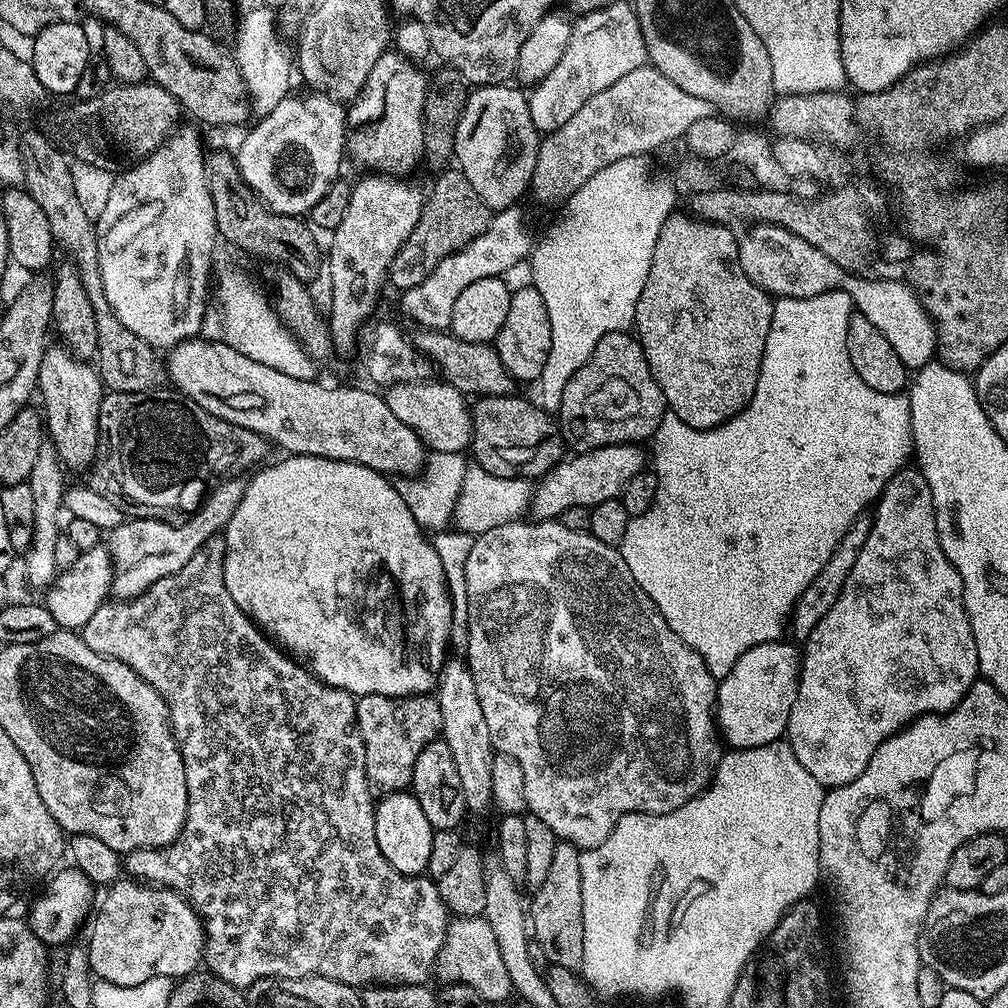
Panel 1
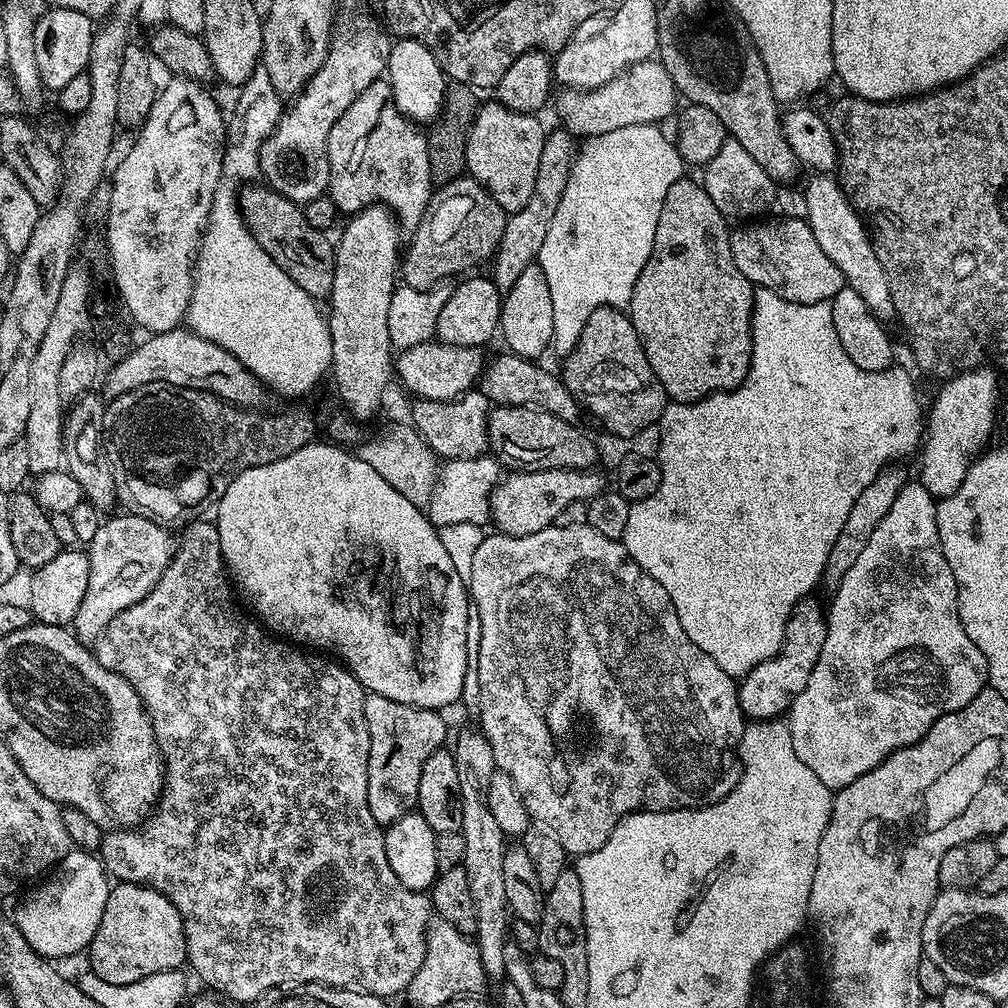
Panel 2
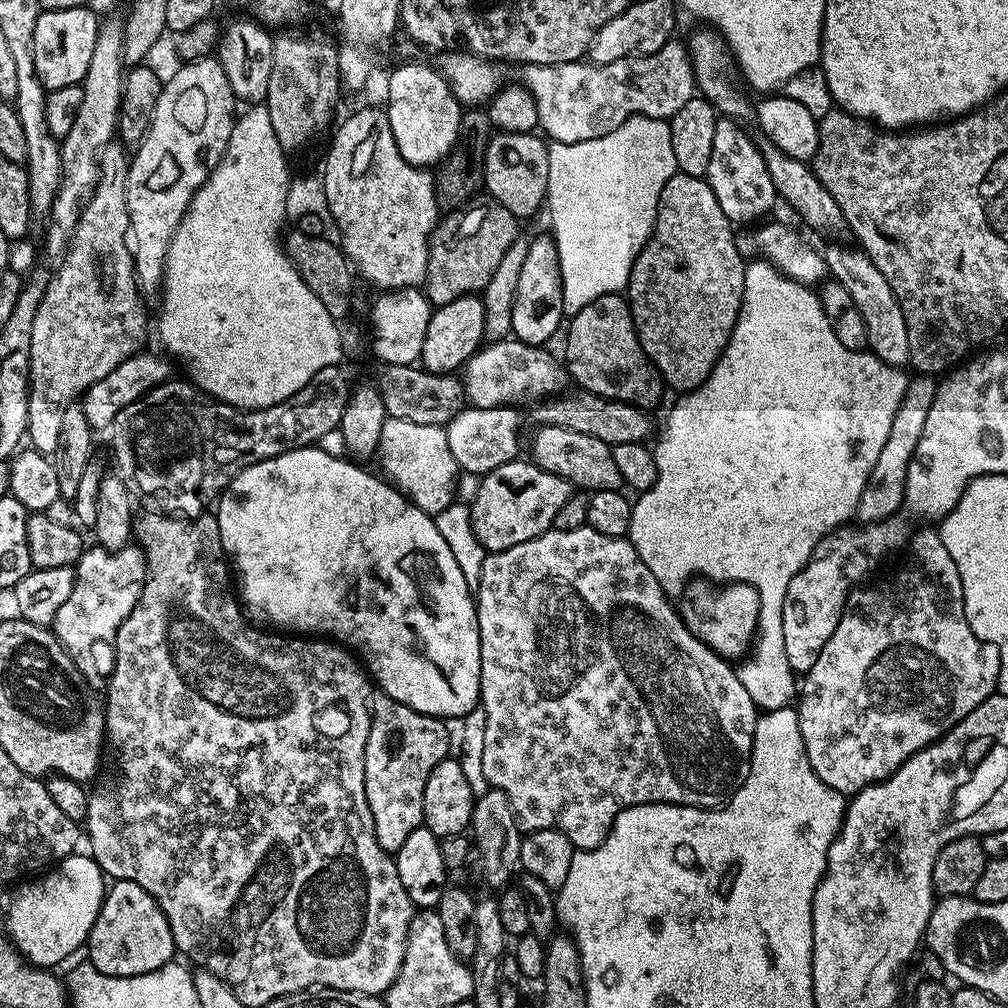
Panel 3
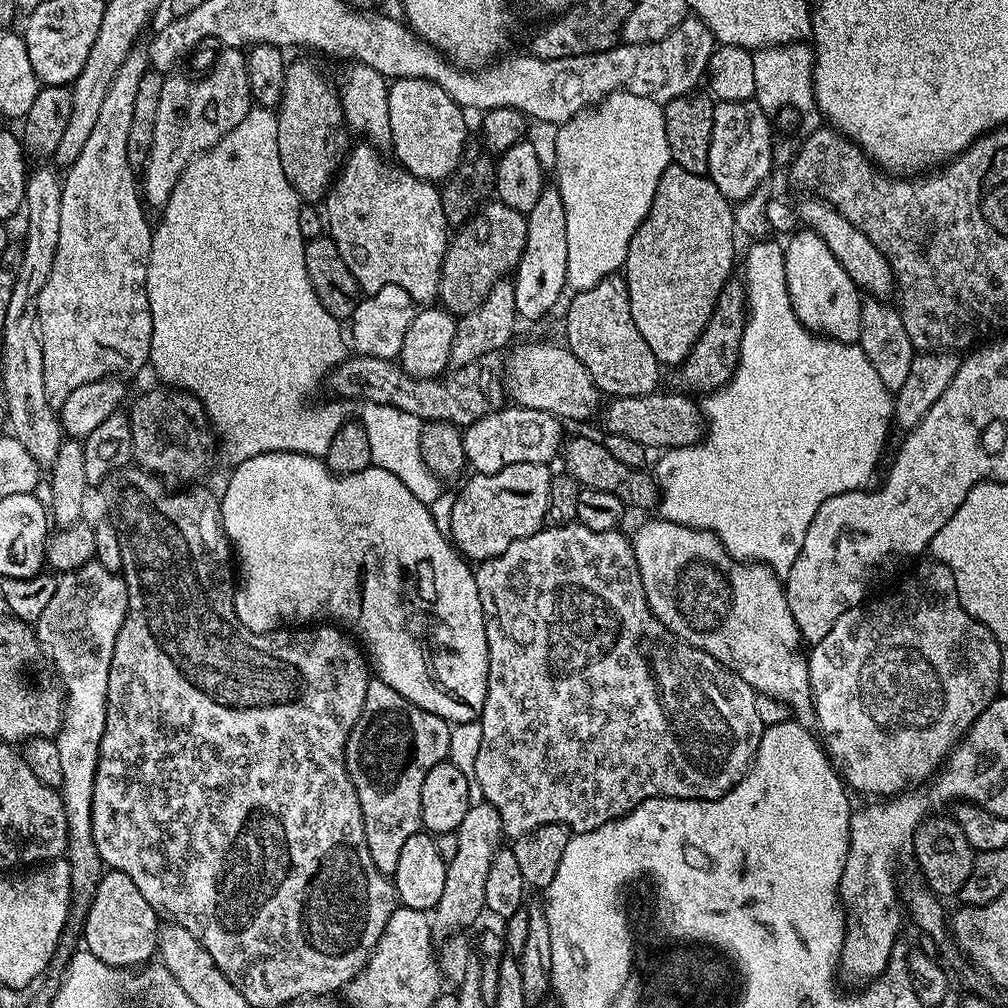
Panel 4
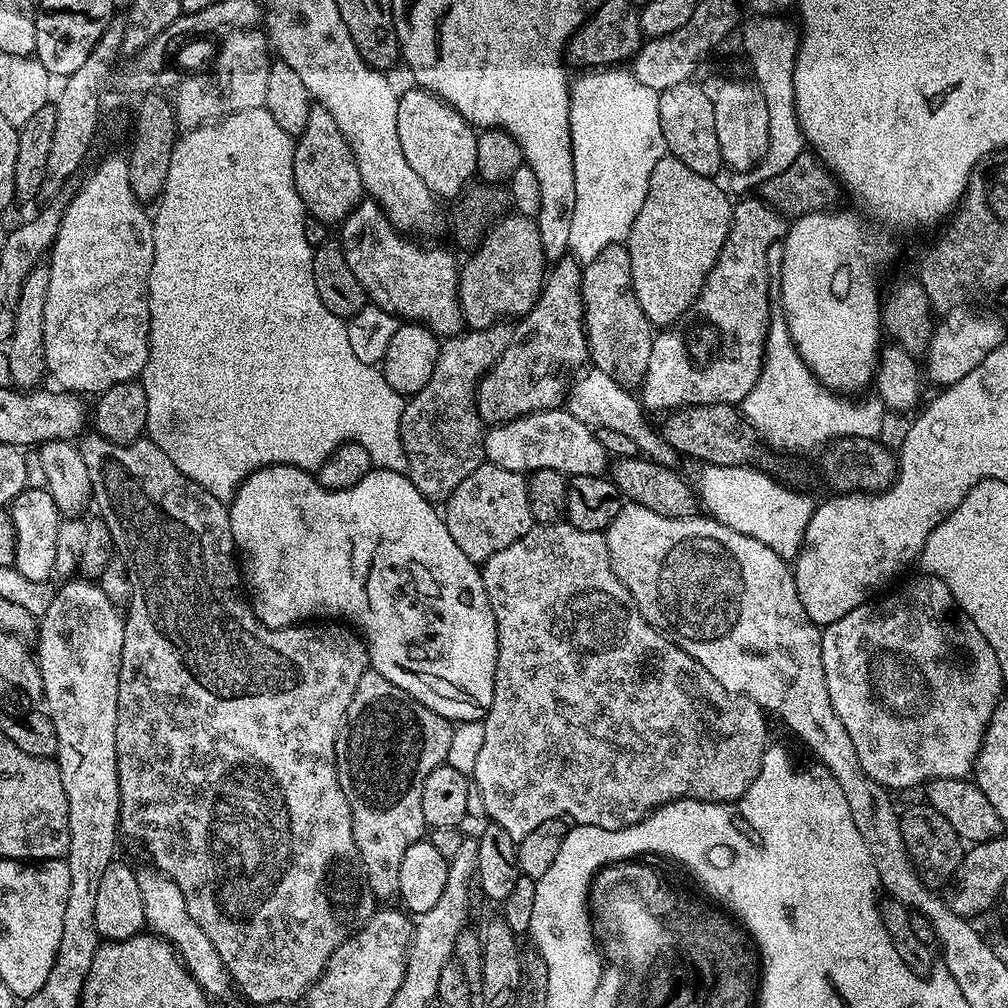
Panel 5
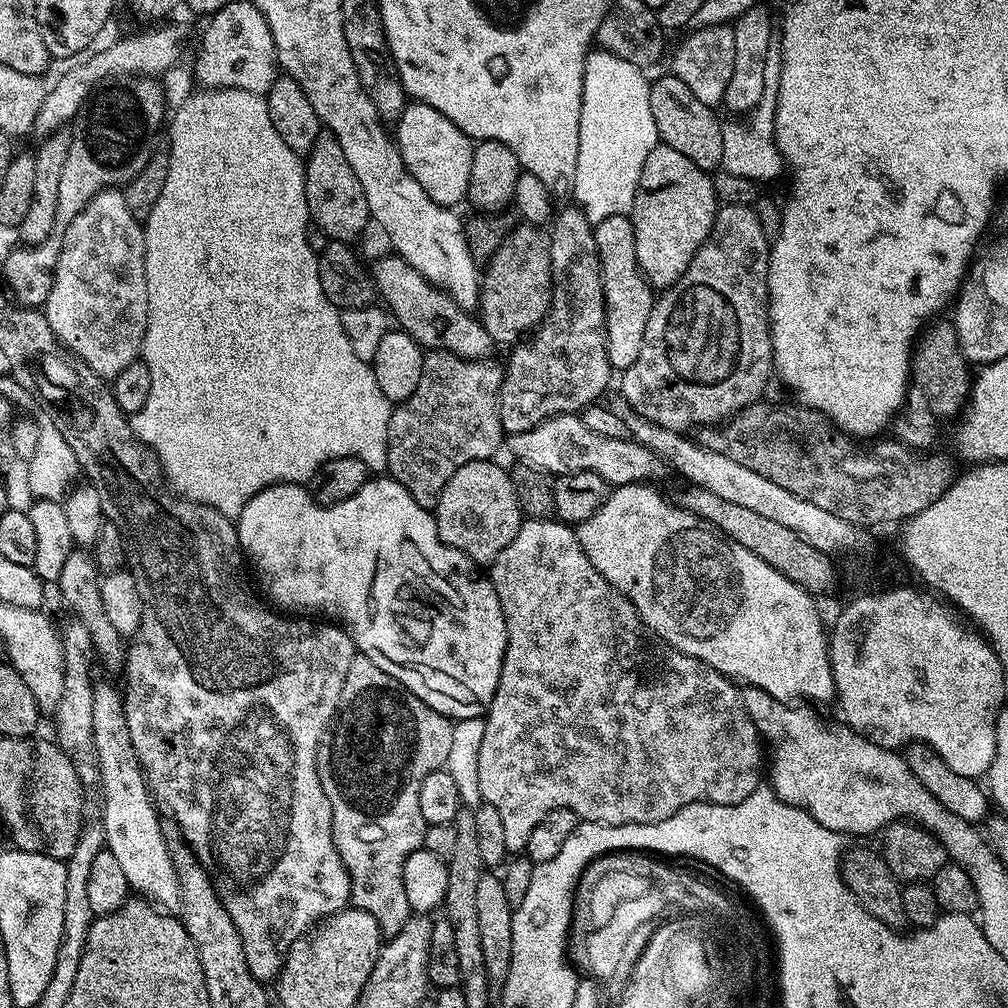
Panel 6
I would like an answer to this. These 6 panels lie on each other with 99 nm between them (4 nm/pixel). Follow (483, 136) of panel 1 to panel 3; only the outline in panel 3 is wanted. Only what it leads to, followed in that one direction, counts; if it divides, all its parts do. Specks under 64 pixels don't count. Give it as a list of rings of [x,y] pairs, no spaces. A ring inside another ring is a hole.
[[[497,131],[484,147],[483,187],[495,203],[506,206],[517,218],[532,216],[543,209],[548,194],[550,162],[548,144],[536,132]]]

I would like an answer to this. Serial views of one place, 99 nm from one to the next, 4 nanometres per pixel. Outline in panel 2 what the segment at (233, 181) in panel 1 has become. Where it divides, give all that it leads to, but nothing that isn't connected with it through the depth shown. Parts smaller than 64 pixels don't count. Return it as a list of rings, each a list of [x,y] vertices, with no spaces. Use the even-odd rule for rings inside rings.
[[[248,182],[239,189],[238,203],[240,215],[244,223],[252,231],[252,237],[274,258],[306,294],[310,294],[313,300],[324,302],[331,297],[334,286],[334,262],[336,261],[336,249],[333,241],[325,233],[314,230],[310,222],[306,222],[306,214],[303,207],[296,204],[290,198],[272,191],[267,186],[258,182]]]

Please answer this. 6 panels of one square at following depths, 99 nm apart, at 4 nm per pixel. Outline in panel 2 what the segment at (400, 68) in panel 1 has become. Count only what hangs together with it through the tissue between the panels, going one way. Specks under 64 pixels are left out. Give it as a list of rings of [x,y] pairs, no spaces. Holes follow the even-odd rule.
[[[381,78],[366,86],[366,90],[362,90],[362,94],[346,106],[342,118],[334,122],[334,130],[330,130],[328,139],[328,161],[330,178],[327,195],[336,203],[337,213],[355,214],[363,208],[383,206],[395,215],[401,229],[414,230],[424,220],[424,213],[433,203],[434,185],[430,174],[427,135],[400,113],[392,100],[392,87],[387,79]]]

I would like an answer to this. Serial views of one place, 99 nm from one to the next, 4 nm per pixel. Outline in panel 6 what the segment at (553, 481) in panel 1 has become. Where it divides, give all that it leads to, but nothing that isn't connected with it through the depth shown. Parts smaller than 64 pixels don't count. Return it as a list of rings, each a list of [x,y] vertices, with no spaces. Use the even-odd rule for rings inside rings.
[[[491,459],[466,462],[466,466],[458,466],[450,482],[442,486],[442,494],[434,509],[440,541],[467,556],[477,566],[491,566],[498,558],[498,554],[502,554],[502,550],[506,550],[506,546],[514,542],[522,523],[518,494],[512,484],[509,469],[507,467],[504,469],[502,465],[496,463],[495,459]]]

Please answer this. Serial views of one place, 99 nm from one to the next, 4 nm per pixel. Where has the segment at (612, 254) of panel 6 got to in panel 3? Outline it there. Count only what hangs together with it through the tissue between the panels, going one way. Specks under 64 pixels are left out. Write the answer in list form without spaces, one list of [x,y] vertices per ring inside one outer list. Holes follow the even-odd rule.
[[[611,292],[594,298],[567,321],[568,341],[564,344],[566,372],[577,380],[586,392],[604,396],[608,400],[621,400],[636,408],[652,410],[666,392],[660,371],[653,366],[632,321],[632,312],[623,295]]]

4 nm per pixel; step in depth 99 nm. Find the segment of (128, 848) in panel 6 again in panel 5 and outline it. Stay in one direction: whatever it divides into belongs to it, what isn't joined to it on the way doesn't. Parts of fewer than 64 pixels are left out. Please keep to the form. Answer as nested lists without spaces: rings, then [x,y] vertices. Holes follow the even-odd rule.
[[[155,867],[137,871],[138,890],[142,890],[142,908],[144,910],[144,923],[160,939],[168,941],[176,949],[176,955],[184,963],[184,968],[198,982],[205,996],[215,998],[224,996],[230,989],[230,977],[222,958],[218,958],[218,950],[214,950],[214,942],[202,934],[202,926],[190,918],[188,906],[190,901],[182,898],[182,890],[169,880],[162,872],[156,871]]]

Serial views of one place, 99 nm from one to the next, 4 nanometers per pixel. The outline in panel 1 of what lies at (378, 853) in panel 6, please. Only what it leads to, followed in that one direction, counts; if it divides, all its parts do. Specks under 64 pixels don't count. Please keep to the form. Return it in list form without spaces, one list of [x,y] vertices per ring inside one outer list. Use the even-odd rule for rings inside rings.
[[[370,694],[361,696],[356,702],[356,724],[364,739],[366,750],[366,774],[369,785],[373,789],[381,788],[381,793],[398,792],[407,789],[412,783],[414,762],[418,762],[418,754],[442,733],[442,706],[438,706],[435,695],[423,696],[383,696]]]

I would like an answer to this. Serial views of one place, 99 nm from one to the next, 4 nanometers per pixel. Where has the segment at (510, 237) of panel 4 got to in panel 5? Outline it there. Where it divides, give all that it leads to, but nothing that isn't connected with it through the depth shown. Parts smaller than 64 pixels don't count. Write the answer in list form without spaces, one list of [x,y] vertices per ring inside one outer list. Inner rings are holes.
[[[509,214],[488,231],[460,268],[460,309],[469,329],[488,328],[501,318],[525,316],[536,304],[546,279],[538,224],[530,216]]]

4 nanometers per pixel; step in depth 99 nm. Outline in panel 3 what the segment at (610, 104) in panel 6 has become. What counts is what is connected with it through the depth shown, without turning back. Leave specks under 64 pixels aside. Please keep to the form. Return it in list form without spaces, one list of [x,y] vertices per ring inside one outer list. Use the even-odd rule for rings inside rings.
[[[631,116],[610,134],[602,138],[590,138],[573,144],[548,144],[550,178],[546,197],[546,213],[552,219],[550,235],[556,241],[558,262],[562,274],[562,298],[564,311],[575,314],[594,298],[611,292],[620,294],[628,287],[630,270],[636,256],[647,245],[656,225],[656,211],[662,194],[662,186],[670,182],[678,169],[674,158],[674,146],[670,142],[668,120],[649,116]]]

